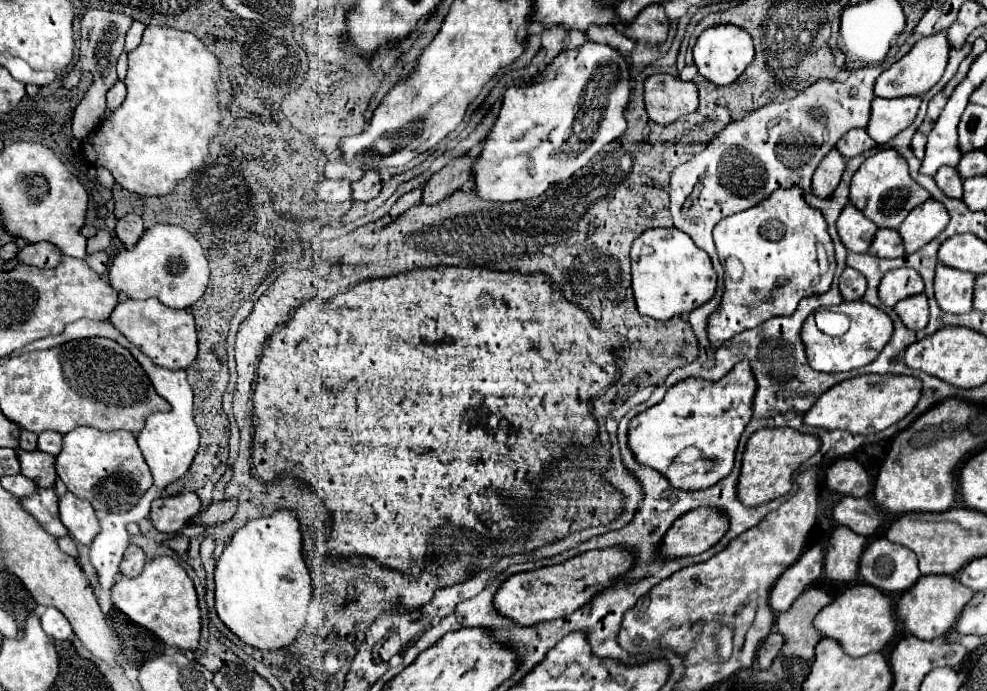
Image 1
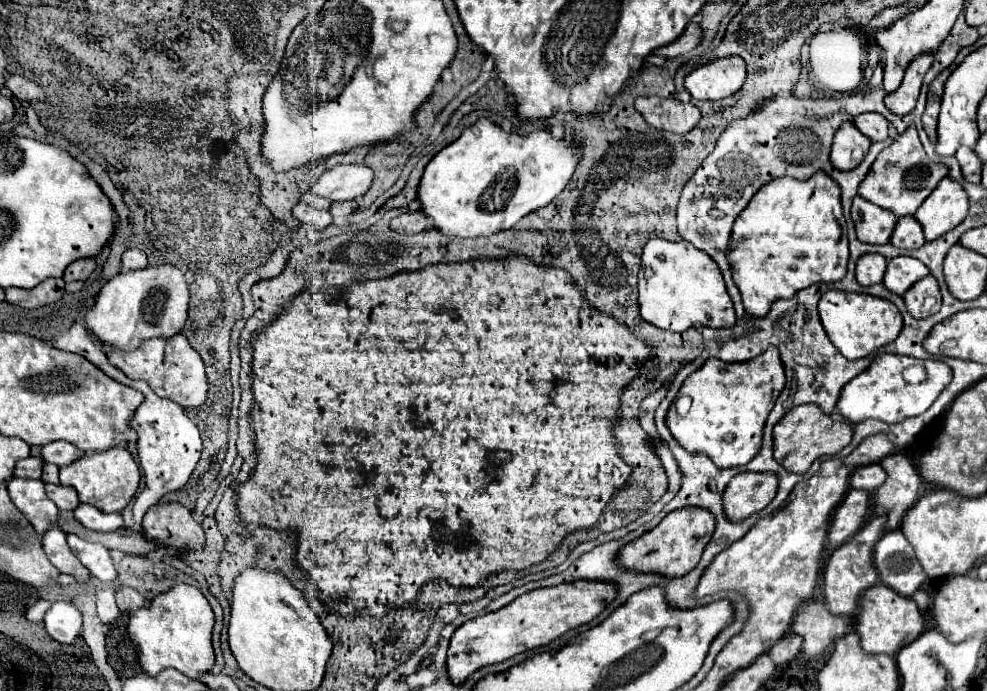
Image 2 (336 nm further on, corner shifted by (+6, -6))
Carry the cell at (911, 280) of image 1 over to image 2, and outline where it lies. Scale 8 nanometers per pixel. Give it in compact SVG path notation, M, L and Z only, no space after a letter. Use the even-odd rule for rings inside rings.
M902 255L888 263L888 269L884 275L884 285L892 293L904 295L916 281L924 279L928 273L930 273L930 269L922 261Z

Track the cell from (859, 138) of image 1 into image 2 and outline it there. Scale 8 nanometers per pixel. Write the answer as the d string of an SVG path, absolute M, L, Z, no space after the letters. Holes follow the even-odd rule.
M862 113L854 119L856 127L868 135L874 143L876 141L884 141L888 137L888 121L884 115L880 113Z

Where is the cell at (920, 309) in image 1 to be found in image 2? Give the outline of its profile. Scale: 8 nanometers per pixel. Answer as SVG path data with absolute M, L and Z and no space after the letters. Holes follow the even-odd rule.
M928 275L926 279L914 283L914 287L910 287L910 291L906 291L904 303L916 319L926 319L926 317L934 315L942 305L938 281L932 275Z

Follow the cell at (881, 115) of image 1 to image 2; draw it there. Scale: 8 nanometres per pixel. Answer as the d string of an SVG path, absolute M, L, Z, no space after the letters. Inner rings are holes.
M918 55L918 59L914 59L914 63L910 63L910 67L906 69L904 81L900 83L898 91L886 95L884 103L894 115L902 117L916 107L916 99L918 99L918 93L922 87L922 79L924 79L926 71L930 69L932 61L934 61L934 55Z

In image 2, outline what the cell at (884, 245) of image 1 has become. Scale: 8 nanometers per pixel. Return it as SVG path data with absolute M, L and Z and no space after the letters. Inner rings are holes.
M912 215L898 217L898 223L896 223L896 229L892 233L890 243L896 245L896 247L904 247L904 249L918 249L918 247L922 247L926 243L922 225Z

